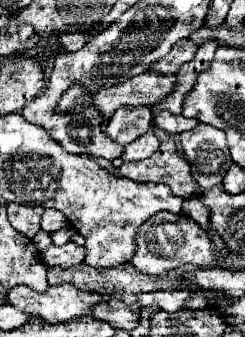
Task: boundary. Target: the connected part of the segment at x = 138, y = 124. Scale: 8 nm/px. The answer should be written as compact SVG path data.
M124 107L124 109L118 109L114 117L108 121L106 133L112 141L120 145L128 145L136 137L146 133L148 125L150 125L150 109Z

